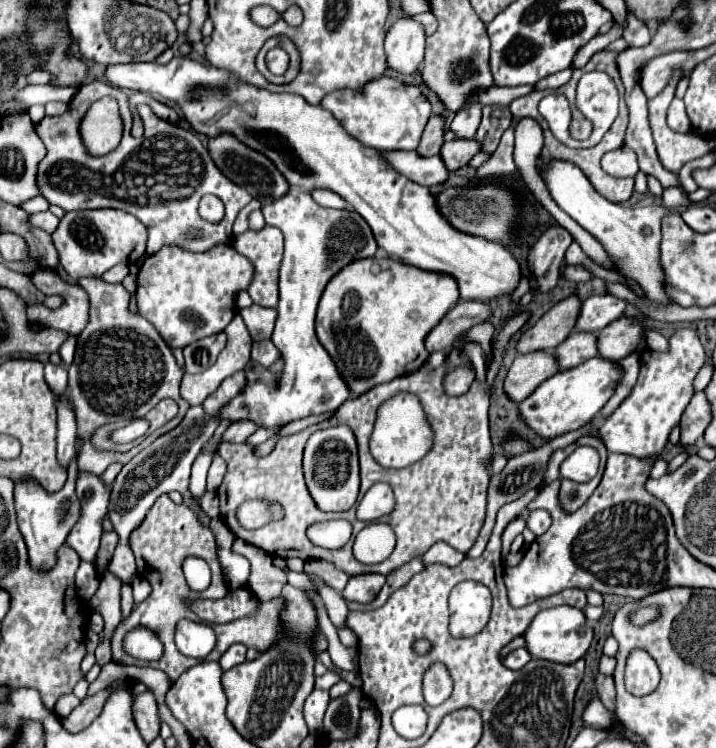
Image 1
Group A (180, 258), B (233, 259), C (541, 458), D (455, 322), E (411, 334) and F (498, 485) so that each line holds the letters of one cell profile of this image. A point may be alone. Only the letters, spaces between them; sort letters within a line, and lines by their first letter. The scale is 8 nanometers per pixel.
A B
C F
D
E

